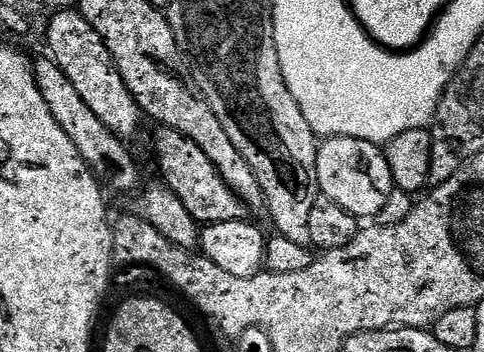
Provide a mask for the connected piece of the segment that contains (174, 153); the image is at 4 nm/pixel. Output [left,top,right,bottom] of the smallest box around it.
[158,129,248,225]

